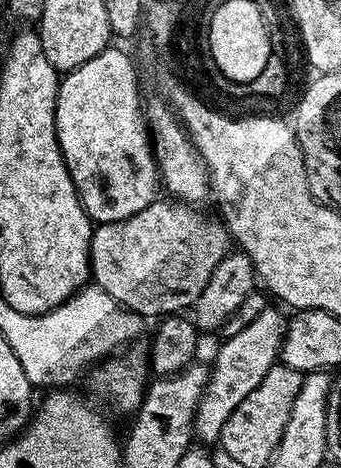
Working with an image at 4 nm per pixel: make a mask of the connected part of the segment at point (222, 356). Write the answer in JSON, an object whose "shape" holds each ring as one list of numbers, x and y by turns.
{"shape":[[269,308,253,320,253,324,245,324,245,329,237,332,237,336,232,338,223,338,221,344,223,347,215,354,215,363,210,363,209,373,207,375,207,387,197,404,195,413,194,437,203,442,218,443,221,432,225,428,225,420,233,416,233,408,265,380,265,376,280,361,281,351,283,349,283,339,287,337,286,317,275,311,275,308]]}

